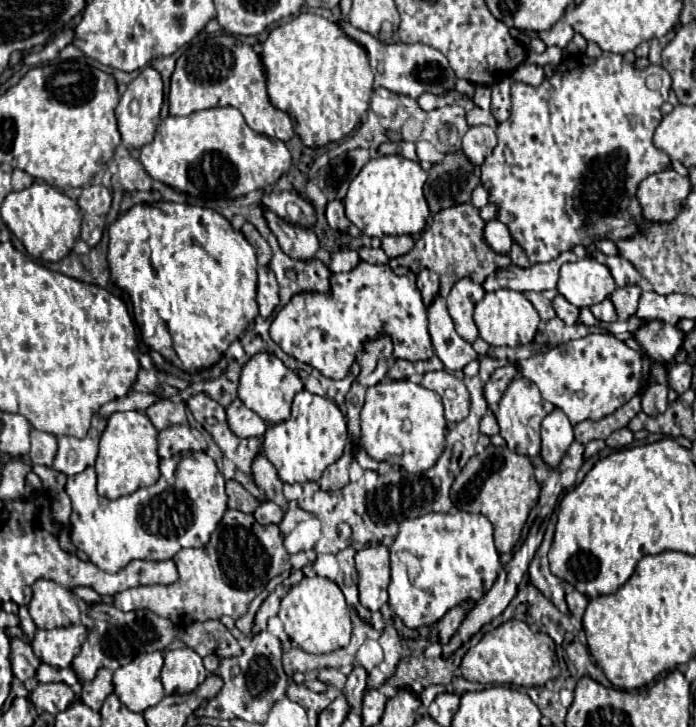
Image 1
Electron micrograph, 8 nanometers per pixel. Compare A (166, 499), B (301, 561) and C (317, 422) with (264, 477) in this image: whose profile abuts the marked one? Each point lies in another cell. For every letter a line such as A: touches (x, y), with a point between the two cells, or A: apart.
A: apart
B: apart
C: touches (272, 465)

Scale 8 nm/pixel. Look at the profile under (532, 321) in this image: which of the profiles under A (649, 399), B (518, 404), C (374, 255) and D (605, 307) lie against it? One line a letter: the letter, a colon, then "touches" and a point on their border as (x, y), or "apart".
A: apart
B: apart
C: apart
D: apart

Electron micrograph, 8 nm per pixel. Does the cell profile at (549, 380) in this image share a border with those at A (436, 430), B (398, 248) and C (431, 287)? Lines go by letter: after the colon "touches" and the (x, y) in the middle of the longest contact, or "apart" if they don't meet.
A: apart
B: apart
C: apart

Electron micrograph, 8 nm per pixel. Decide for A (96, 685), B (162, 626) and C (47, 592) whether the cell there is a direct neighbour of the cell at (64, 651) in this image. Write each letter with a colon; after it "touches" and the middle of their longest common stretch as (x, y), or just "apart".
A: apart
B: touches (82, 644)
C: touches (53, 627)

